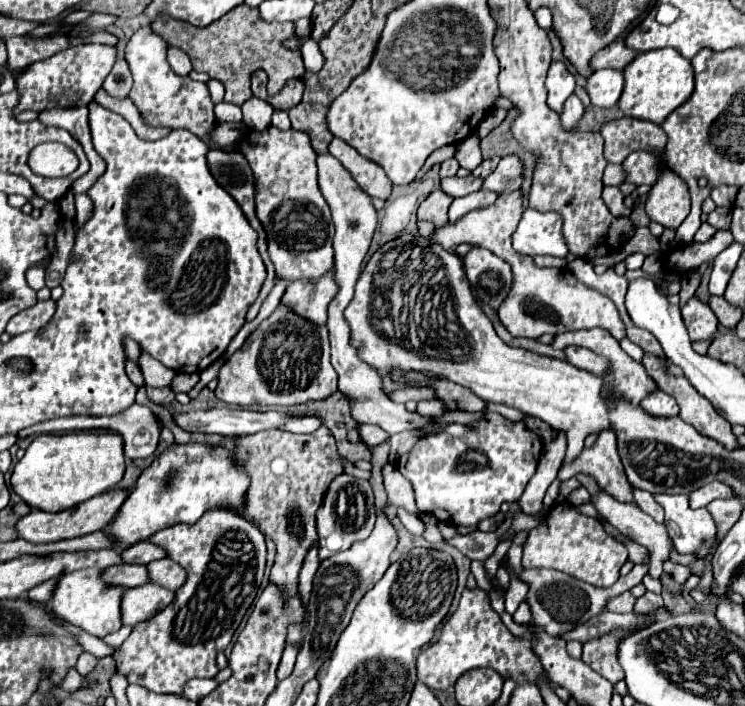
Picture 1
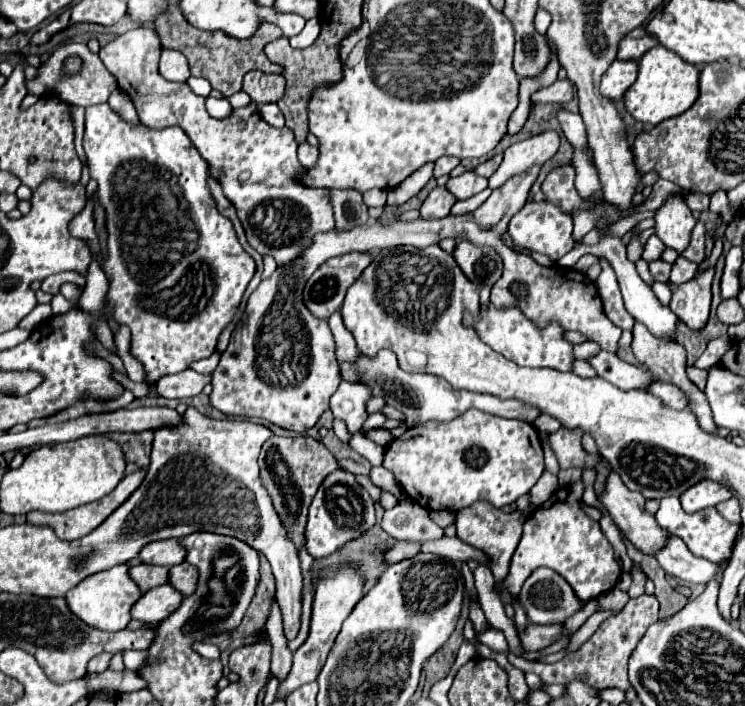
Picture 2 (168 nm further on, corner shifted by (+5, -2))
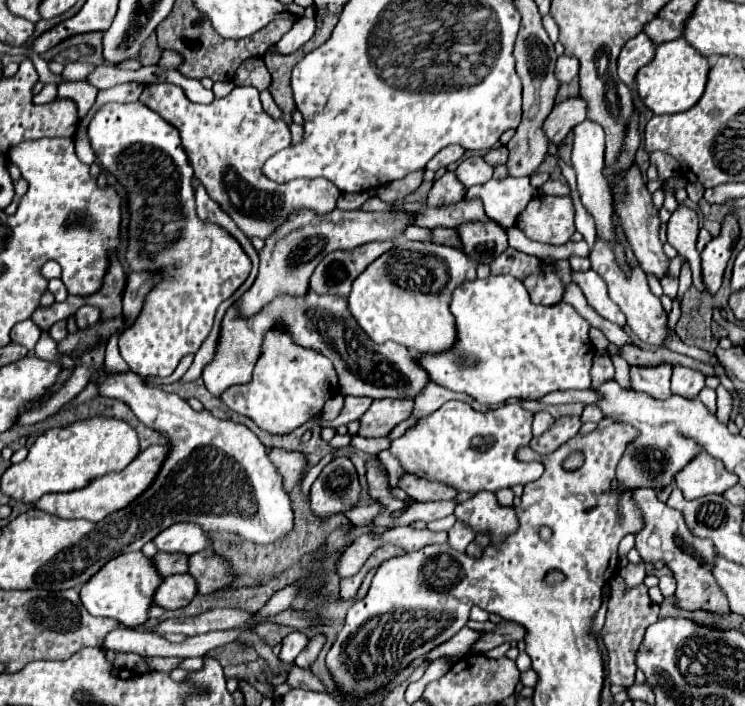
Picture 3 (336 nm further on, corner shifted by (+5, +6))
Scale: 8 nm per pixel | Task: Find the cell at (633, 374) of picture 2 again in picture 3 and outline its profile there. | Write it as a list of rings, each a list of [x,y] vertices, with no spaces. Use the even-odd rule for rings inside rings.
[[[672,364],[658,366],[630,366],[630,382],[634,390],[646,392],[654,398],[668,398],[670,392]]]

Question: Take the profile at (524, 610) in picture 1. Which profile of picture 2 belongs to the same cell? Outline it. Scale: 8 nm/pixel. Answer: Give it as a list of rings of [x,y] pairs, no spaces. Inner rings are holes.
[[[490,628],[490,630],[482,632],[478,640],[480,640],[482,644],[490,646],[490,648],[492,648],[492,650],[496,650],[496,652],[508,650],[508,642],[506,642],[506,638],[504,638],[504,634],[502,634],[500,630],[494,630],[494,628]]]

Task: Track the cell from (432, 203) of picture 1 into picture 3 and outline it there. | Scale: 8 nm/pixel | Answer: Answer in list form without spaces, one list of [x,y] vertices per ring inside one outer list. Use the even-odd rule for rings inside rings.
[[[446,172],[442,178],[438,178],[432,186],[432,190],[428,192],[426,204],[430,208],[440,208],[440,206],[450,206],[456,204],[464,198],[466,188],[458,182],[458,178],[454,176],[454,172]]]

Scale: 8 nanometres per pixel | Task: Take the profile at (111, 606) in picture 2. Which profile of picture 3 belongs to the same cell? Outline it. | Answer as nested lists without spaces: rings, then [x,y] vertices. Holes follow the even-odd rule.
[[[132,552],[116,556],[112,562],[104,564],[104,568],[100,568],[100,572],[96,572],[96,576],[92,576],[92,580],[80,588],[80,600],[84,608],[92,612],[92,616],[116,618],[128,628],[136,628],[146,622],[148,606],[152,604],[152,596],[160,582],[162,578],[150,558],[146,558],[142,552]]]

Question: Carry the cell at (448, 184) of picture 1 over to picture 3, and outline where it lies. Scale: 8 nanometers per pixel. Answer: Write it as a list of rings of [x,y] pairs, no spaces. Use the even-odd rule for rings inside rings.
[[[470,156],[464,162],[458,164],[456,168],[456,178],[466,186],[474,186],[474,184],[484,184],[492,178],[494,168],[490,164],[484,162],[482,156]]]

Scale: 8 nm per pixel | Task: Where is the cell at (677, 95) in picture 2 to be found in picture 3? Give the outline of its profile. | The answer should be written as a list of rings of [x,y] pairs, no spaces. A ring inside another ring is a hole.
[[[676,38],[656,46],[656,54],[652,62],[642,66],[636,74],[636,90],[644,106],[650,108],[654,114],[684,112],[700,100],[706,86],[708,70],[710,70],[708,58],[698,54],[694,48],[690,48],[684,38]]]

